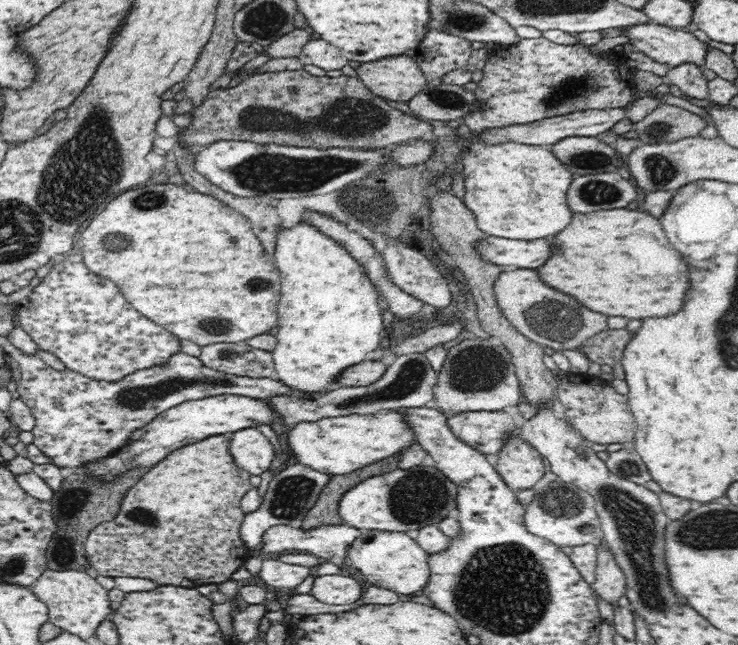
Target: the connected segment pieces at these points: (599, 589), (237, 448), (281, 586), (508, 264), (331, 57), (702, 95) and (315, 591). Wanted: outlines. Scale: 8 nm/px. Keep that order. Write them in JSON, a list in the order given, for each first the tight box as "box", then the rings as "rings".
[{"box":[590,543,627,605],"rings":[[[599,543],[597,547],[596,580],[590,583],[593,595],[598,600],[604,600],[606,603],[614,605],[625,596],[627,583],[621,569],[616,565],[614,556],[610,551]]]},{"box":[229,427,274,475],"rings":[[[256,427],[243,428],[229,434],[229,450],[235,463],[251,475],[261,475],[270,468],[274,447]]]},{"box":[260,555,312,592],"rings":[[[268,555],[262,558],[260,579],[275,590],[286,592],[297,588],[311,575],[312,570],[304,566],[294,566],[276,560],[271,560]]]},{"box":[477,236,552,269],"rings":[[[486,236],[477,246],[484,260],[489,260],[505,269],[532,269],[540,268],[546,264],[552,250],[550,240],[524,240],[505,239],[495,236]]]},{"box":[298,38,349,72],"rings":[[[320,38],[307,42],[301,48],[298,57],[305,65],[313,64],[326,72],[329,70],[341,70],[349,61],[339,48]]]},{"box":[666,63,709,100],"rings":[[[694,63],[681,64],[676,68],[670,68],[666,79],[678,87],[688,99],[706,100],[709,98],[708,80],[702,76],[700,67],[696,67]]]},{"box":[311,574,362,606],"rings":[[[330,574],[318,576],[314,580],[311,596],[319,602],[330,606],[338,604],[352,604],[362,596],[362,586],[358,580],[349,576]]]}]

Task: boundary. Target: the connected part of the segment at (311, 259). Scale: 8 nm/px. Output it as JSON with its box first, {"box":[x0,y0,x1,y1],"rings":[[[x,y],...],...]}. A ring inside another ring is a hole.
{"box":[272,222,384,398],"rings":[[[304,222],[292,230],[282,229],[277,234],[274,262],[282,278],[278,334],[275,336],[277,345],[272,352],[274,379],[296,389],[301,396],[316,398],[328,392],[328,387],[337,382],[348,366],[352,368],[352,364],[361,364],[379,351],[384,322],[382,310],[378,307],[378,294],[364,269],[348,255],[346,249]]]}

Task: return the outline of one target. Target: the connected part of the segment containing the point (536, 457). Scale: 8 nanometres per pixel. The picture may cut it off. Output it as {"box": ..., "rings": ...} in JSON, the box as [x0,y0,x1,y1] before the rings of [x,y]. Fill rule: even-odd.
{"box":[495,434,544,494],"rings":[[[516,434],[505,442],[499,452],[495,469],[514,494],[536,488],[544,482],[544,462],[541,454]]]}

